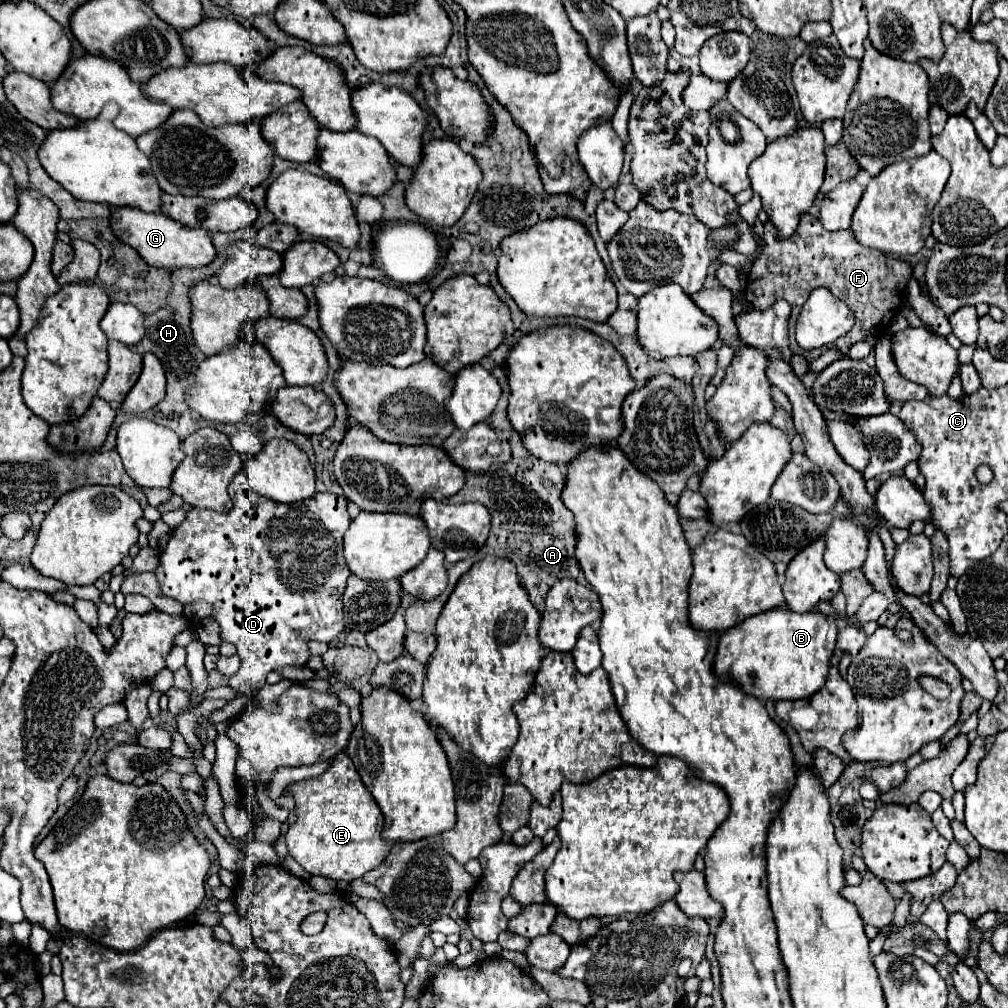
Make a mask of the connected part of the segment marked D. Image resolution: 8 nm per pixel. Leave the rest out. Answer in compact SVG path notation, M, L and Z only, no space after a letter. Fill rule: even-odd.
M244 471L234 475L228 491L232 493L234 507L228 513L192 509L184 523L174 529L172 539L160 553L160 565L154 571L160 587L160 595L192 605L196 601L210 603L214 613L212 619L220 625L222 641L230 641L238 647L242 667L230 677L230 689L236 697L246 695L244 685L252 691L266 683L266 675L284 665L304 665L310 657L308 641L330 643L342 629L342 595L346 579L352 575L342 555L342 537L350 525L348 499L334 493L316 493L304 503L274 503L258 495Z

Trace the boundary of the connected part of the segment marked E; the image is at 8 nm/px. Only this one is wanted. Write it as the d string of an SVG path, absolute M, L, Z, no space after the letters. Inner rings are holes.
M334 759L332 765L320 777L290 783L284 793L292 795L294 803L296 803L296 821L290 825L290 829L286 833L288 853L310 875L326 875L336 881L352 883L354 879L362 877L364 873L376 869L382 863L382 859L386 859L392 843L386 843L382 839L382 827L384 827L382 811L380 811L378 803L374 801L374 797L370 795L370 791L366 789L366 785L362 783L360 775L356 773L352 759Z

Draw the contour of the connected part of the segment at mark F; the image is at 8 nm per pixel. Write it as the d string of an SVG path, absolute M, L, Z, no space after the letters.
M802 215L800 223L798 223L798 231L794 235L790 235L790 239L778 239L778 231L774 231L774 225L770 221L764 223L764 239L766 239L766 247L762 251L762 255L754 261L750 277L748 277L748 287L746 287L746 297L748 303L752 305L752 309L756 311L764 311L766 307L772 307L778 299L786 299L792 307L792 319L790 319L790 349L792 353L798 355L822 355L820 349L814 351L802 351L802 347L798 347L796 339L794 339L794 323L798 319L798 311L802 309L802 303L806 303L806 297L810 295L810 291L814 291L814 287L826 287L834 297L842 299L850 311L854 311L856 323L850 329L850 333L846 333L842 339L838 339L834 343L834 347L842 353L848 353L852 343L858 343L866 337L872 337L876 333L884 333L892 319L896 317L896 313L900 311L902 303L904 303L904 287L912 275L912 269L906 261L902 259L890 259L886 255L882 255L882 251L870 251L868 247L860 247L860 243L854 239L852 231L826 231L822 227L822 223L812 217L812 215Z

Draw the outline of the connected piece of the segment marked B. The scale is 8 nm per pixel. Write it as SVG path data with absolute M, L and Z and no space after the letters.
M776 607L774 611L744 619L720 635L714 671L718 677L734 677L744 693L762 701L806 699L826 683L836 635L836 623L820 611L794 613L788 607Z

